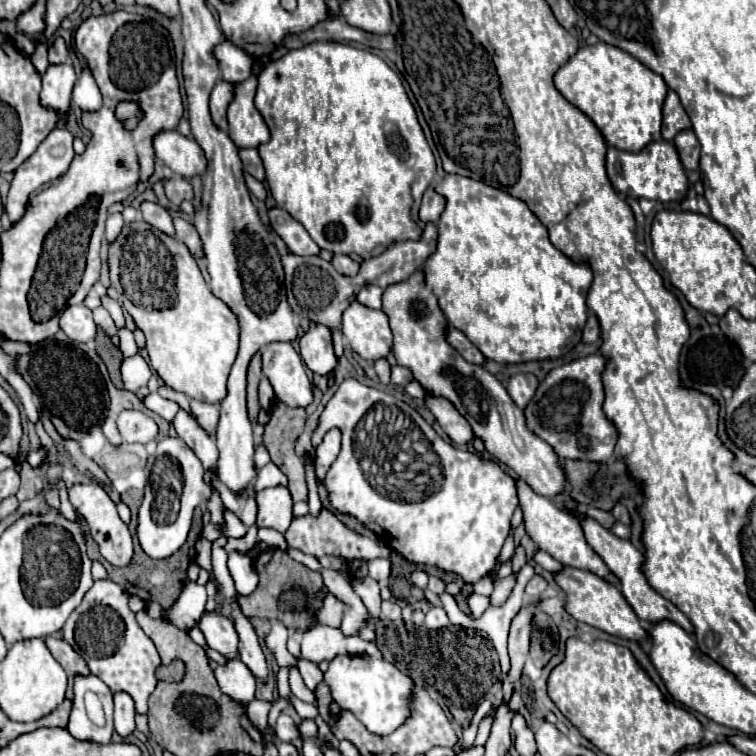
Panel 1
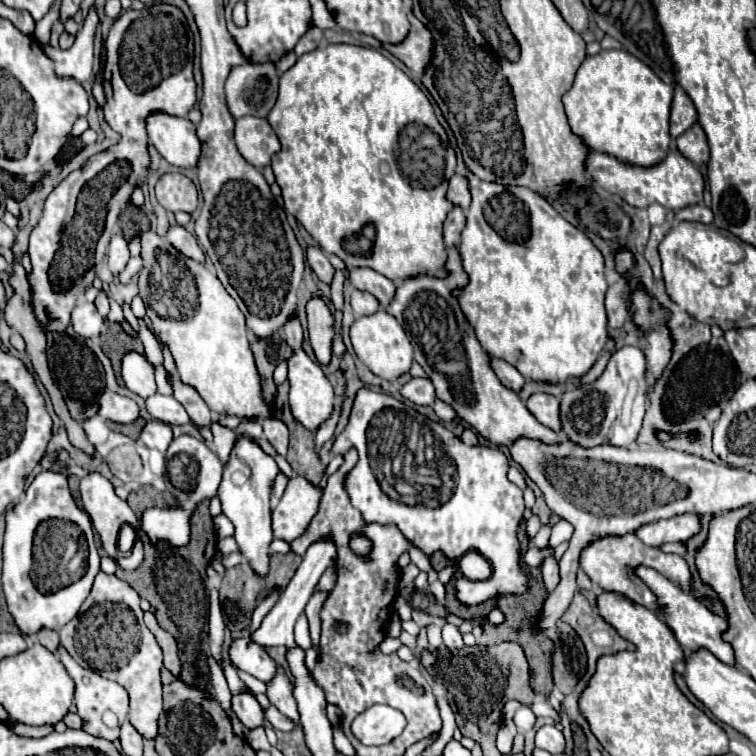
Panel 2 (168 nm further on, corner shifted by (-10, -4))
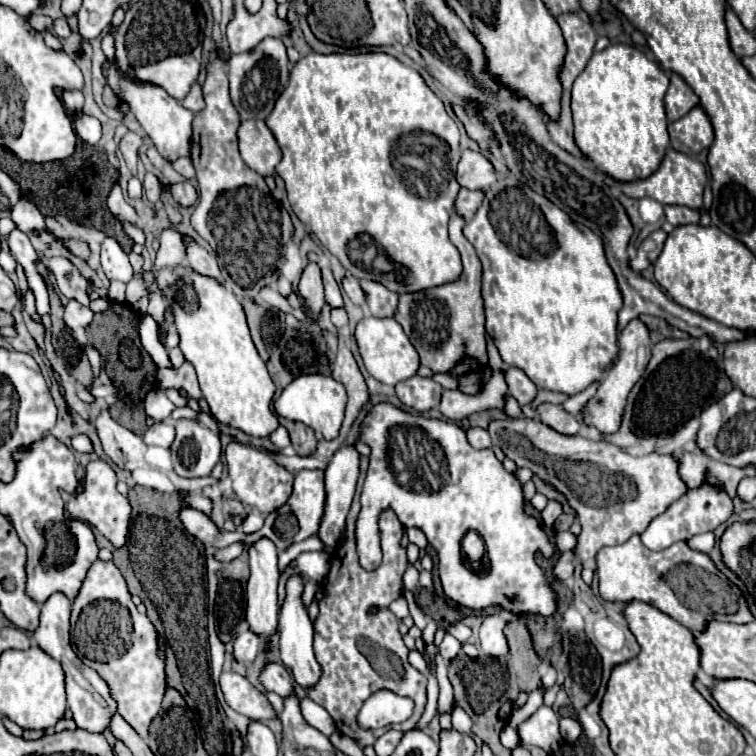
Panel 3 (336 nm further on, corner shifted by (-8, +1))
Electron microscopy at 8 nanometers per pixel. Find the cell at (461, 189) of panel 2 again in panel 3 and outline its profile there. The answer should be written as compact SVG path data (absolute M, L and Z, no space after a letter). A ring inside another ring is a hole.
M464 149L456 179L466 189L488 189L498 181L498 173L486 155L482 155L480 151Z

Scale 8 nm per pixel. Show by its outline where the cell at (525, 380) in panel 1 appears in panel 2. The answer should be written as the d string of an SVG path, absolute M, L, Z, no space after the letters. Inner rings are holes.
M532 394L526 402L528 410L536 416L536 420L554 432L560 432L560 416L558 416L558 398L550 394Z

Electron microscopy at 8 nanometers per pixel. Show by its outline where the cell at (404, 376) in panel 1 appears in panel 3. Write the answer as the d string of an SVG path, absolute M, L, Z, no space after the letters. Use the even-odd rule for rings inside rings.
M410 377L396 385L396 397L402 405L414 409L414 411L430 411L440 405L442 399L442 385L438 385L434 379L426 377Z

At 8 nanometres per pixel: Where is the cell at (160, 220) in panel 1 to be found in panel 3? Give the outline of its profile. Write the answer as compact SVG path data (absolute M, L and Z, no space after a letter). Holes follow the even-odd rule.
M188 241L186 245L186 253L188 253L188 261L192 265L192 269L200 275L206 277L214 277L220 279L220 267L216 261L216 255L208 253L204 247L200 247L196 241Z

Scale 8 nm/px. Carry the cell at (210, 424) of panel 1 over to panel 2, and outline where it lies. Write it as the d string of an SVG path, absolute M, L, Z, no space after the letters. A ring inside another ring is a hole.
M214 420L214 422L212 422L210 430L212 430L212 434L214 434L214 450L216 450L216 454L226 462L226 460L228 460L228 456L230 456L232 446L234 446L236 432L234 432L232 428L228 428L228 426L220 424L218 420Z

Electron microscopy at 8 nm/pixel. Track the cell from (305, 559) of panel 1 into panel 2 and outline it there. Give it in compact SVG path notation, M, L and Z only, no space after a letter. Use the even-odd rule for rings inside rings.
M182 434L182 436L174 438L166 450L166 474L168 474L170 484L180 492L174 496L174 506L144 510L138 528L132 528L130 524L126 524L120 530L120 538L118 538L118 548L122 552L132 548L140 530L148 536L148 540L152 542L154 548L160 542L168 544L170 548L188 546L188 542L190 542L190 518L202 500L212 500L214 496L218 496L218 486L222 482L222 464L218 460L218 456L202 440Z

